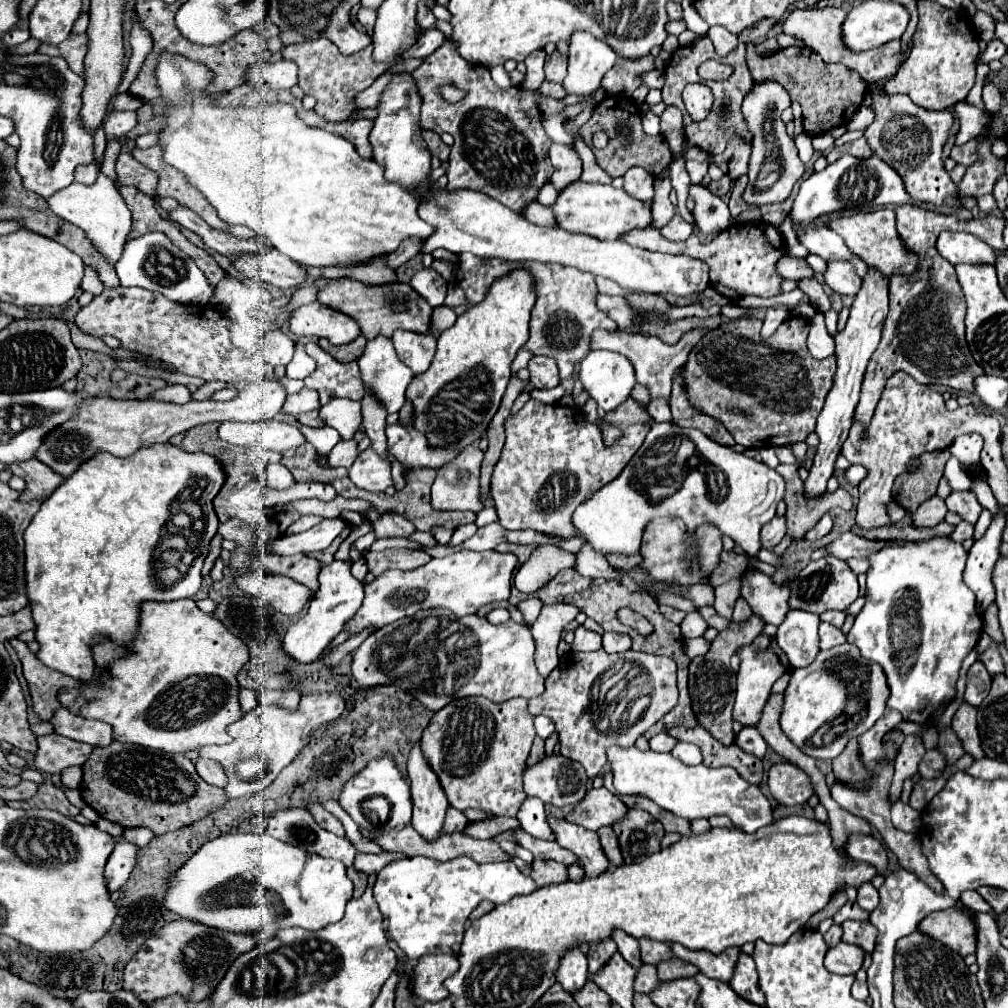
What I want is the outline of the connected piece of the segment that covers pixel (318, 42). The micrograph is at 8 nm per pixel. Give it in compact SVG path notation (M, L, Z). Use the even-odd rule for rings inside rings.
M313 39L297 45L285 45L281 51L283 59L295 61L299 67L299 87L305 91L305 95L313 95L317 99L315 111L325 117L327 121L345 121L357 111L355 95L363 89L367 89L381 73L387 71L387 63L377 63L373 59L373 45L367 45L365 49L353 53L353 55L341 55L329 39Z

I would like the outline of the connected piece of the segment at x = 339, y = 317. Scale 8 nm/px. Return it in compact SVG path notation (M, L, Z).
M319 301L299 307L291 319L291 333L307 337L325 337L333 345L347 345L361 335L359 325L345 313L331 309Z

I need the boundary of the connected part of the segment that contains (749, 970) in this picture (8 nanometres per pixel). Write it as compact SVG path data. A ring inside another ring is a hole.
M741 953L741 959L737 961L737 971L735 971L735 975L733 975L733 979L731 979L729 985L745 1001L763 1007L765 1005L765 995L763 995L757 979L759 977L757 977L755 961L749 955Z

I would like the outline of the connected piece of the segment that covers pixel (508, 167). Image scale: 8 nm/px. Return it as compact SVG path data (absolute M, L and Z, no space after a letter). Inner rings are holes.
M443 43L435 53L423 59L423 63L411 73L417 85L417 93L421 95L421 129L431 129L435 133L449 133L455 139L455 145L449 155L449 169L447 169L447 189L457 191L457 189L475 189L491 199L503 203L505 207L513 209L515 213L523 215L525 207L533 201L537 201L539 189L547 183L549 175L553 173L553 167L549 163L549 147L551 139L547 137L543 129L543 113L539 109L543 95L539 91L527 91L523 87L509 87L509 89L499 89L487 67L469 67L461 57L457 57L457 51L453 51L453 43ZM441 83L453 83L467 91L467 97L461 103L449 105L445 99L441 99L439 87Z

